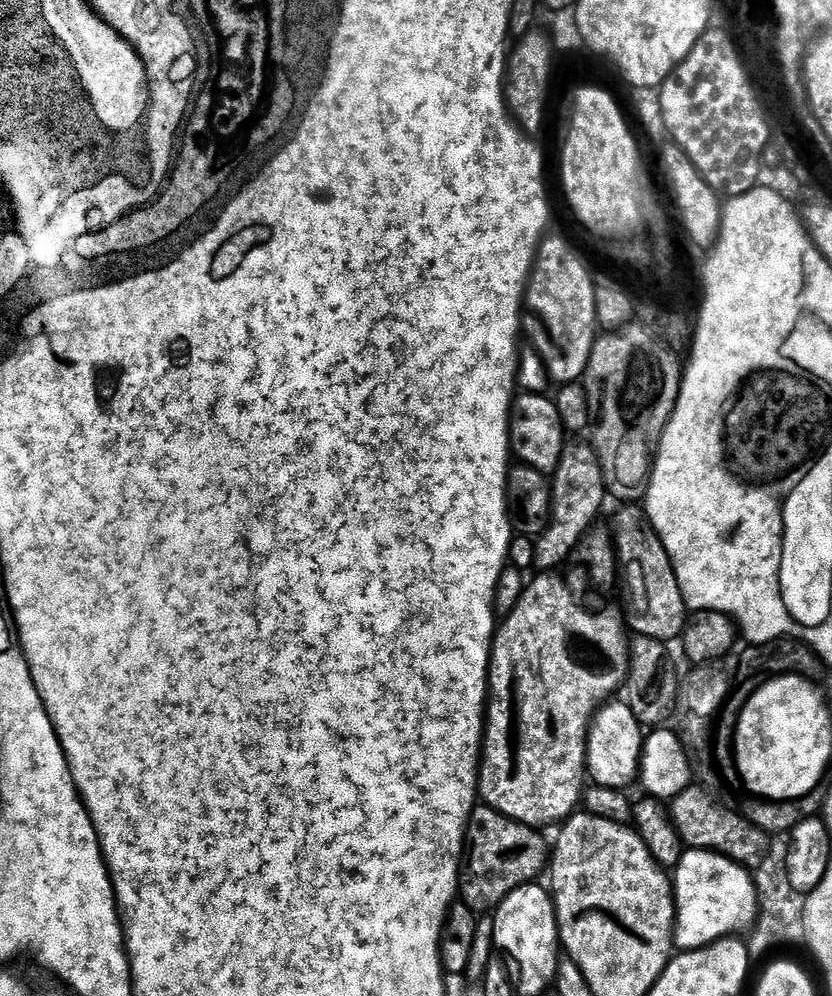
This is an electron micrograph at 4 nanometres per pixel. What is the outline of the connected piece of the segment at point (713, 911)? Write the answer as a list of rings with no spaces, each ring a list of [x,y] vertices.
[[[688,850],[674,869],[676,926],[674,944],[677,949],[704,948],[715,940],[731,937],[747,916],[758,912],[758,890],[749,869],[735,864],[718,852]]]

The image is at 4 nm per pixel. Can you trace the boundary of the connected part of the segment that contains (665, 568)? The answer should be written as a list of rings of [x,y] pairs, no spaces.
[[[620,506],[616,512],[616,517],[612,520],[612,538],[616,553],[616,567],[622,573],[622,584],[628,591],[628,597],[624,600],[624,612],[628,615],[628,624],[633,628],[637,637],[648,637],[663,642],[679,637],[681,628],[686,617],[686,605],[684,596],[680,592],[680,587],[676,581],[676,575],[672,569],[670,558],[662,546],[662,542],[657,538],[655,530],[648,522],[647,515],[640,506]]]

